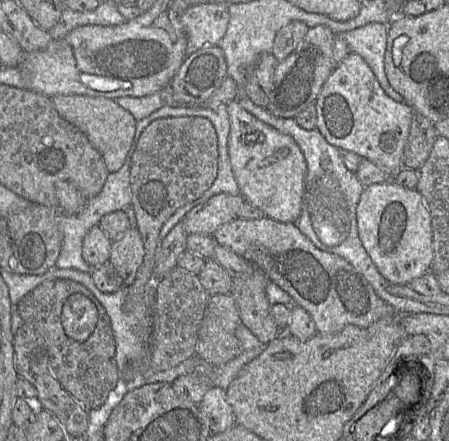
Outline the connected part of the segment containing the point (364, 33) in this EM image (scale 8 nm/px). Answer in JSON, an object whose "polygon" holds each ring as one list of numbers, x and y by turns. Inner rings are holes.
{"polygon":[[373,22,336,35,342,35,350,52,360,55,365,60,390,98,405,103,403,96,390,85,385,73,388,29,389,24]]}

